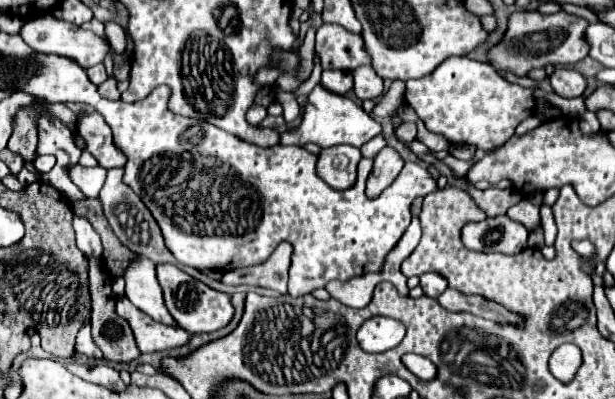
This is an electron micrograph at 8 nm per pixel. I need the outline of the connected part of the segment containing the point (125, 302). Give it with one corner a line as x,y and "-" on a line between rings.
127,297
117,299
117,313
125,317
131,325
141,353
163,353
169,349
183,347
191,339
191,335
179,327
153,321
149,315
139,311

